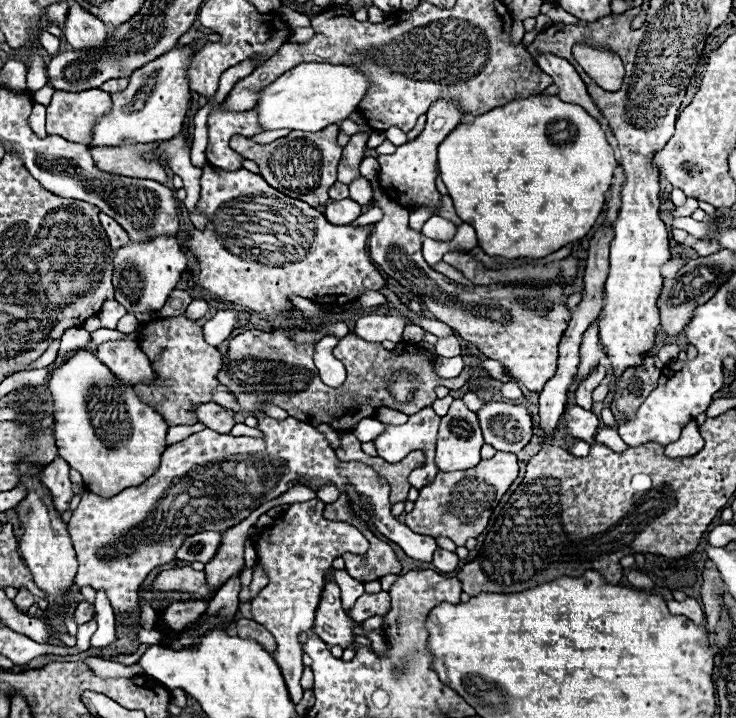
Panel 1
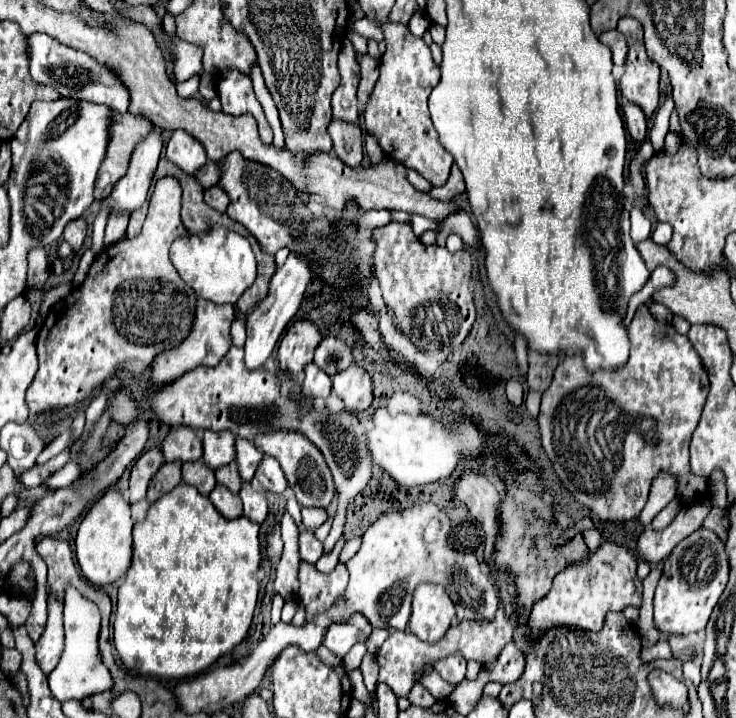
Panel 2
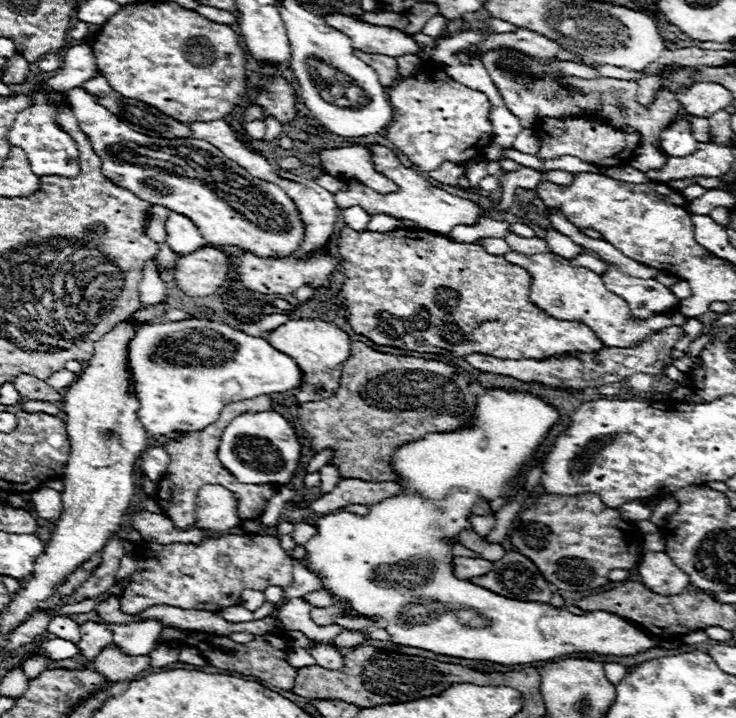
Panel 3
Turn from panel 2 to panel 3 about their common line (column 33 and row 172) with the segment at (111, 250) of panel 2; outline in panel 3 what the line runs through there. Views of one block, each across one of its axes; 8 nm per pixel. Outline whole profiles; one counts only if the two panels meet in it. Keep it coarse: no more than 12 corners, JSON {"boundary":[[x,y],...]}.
{"boundary":[[374,144],[376,168],[400,186],[378,194],[348,180],[340,208],[362,206],[448,236],[486,210],[436,188]]}

